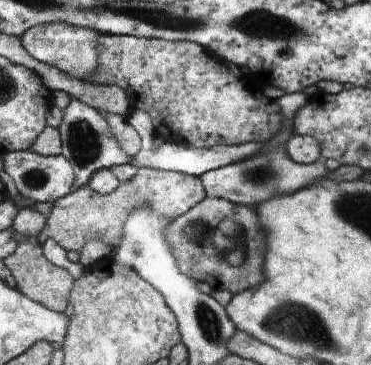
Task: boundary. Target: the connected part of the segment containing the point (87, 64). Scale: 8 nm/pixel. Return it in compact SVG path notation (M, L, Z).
M49 23L35 25L31 29L25 31L25 36L22 38L25 51L33 57L33 59L49 63L61 71L65 71L69 77L75 77L79 81L91 83L91 75L97 71L99 61L97 61L97 45L99 45L99 37L95 29L87 29L83 27L73 27L65 23Z

